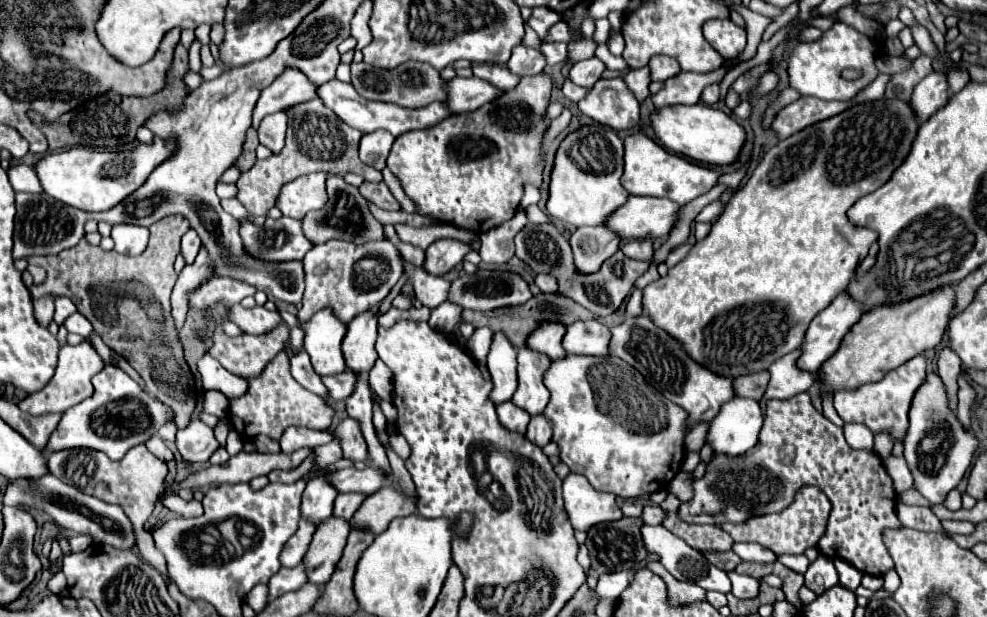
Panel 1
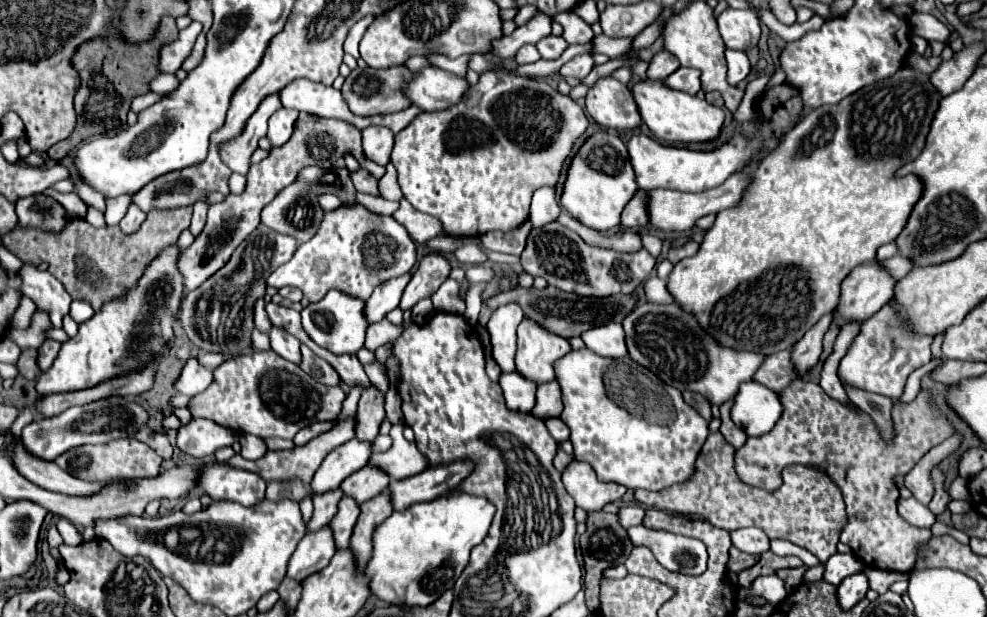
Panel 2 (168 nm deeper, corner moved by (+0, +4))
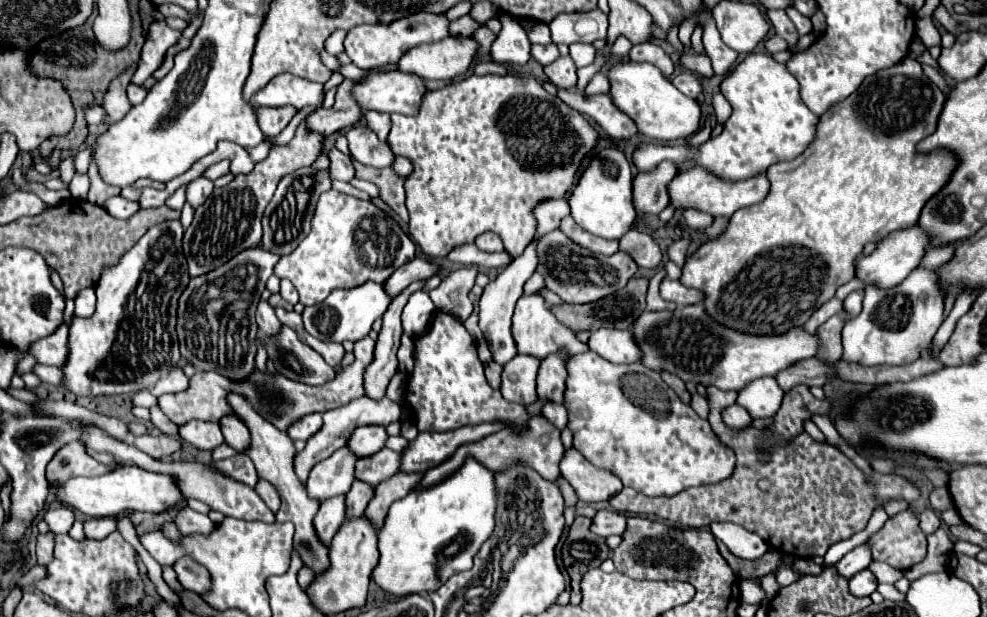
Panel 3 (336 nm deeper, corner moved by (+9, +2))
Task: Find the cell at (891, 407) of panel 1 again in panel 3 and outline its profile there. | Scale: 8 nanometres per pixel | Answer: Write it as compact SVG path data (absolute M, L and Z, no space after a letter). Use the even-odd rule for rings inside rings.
M917 268L911 272L901 284L893 288L879 288L879 286L867 286L865 288L865 300L863 310L857 318L849 320L843 328L843 358L847 362L857 362L863 366L875 366L875 364L909 364L921 356L921 348L931 342L935 332L945 320L945 294L941 292L941 282L935 270L929 268Z

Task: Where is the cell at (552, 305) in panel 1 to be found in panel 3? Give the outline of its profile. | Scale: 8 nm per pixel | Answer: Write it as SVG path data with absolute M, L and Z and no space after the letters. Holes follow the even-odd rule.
M633 278L633 280L629 280L629 284L623 290L619 290L611 296L605 296L597 302L581 304L581 306L561 304L559 308L553 308L553 314L557 316L559 322L563 322L573 332L597 330L597 328L621 328L621 330L625 330L633 324L633 320L637 320L637 316L641 316L641 312L645 312L647 288L649 288L649 278Z

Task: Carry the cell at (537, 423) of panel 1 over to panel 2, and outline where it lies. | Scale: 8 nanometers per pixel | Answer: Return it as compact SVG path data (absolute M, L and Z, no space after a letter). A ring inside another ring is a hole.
M550 382L550 384L542 384L538 386L536 392L536 406L532 410L534 418L552 418L552 416L560 416L562 412L562 396L560 396L560 386L558 382Z

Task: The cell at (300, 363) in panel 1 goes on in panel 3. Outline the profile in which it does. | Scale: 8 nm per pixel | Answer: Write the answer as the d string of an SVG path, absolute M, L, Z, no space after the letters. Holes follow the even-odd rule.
M261 300L257 306L257 324L263 334L277 334L281 328L281 322L275 316L275 308L267 300Z

